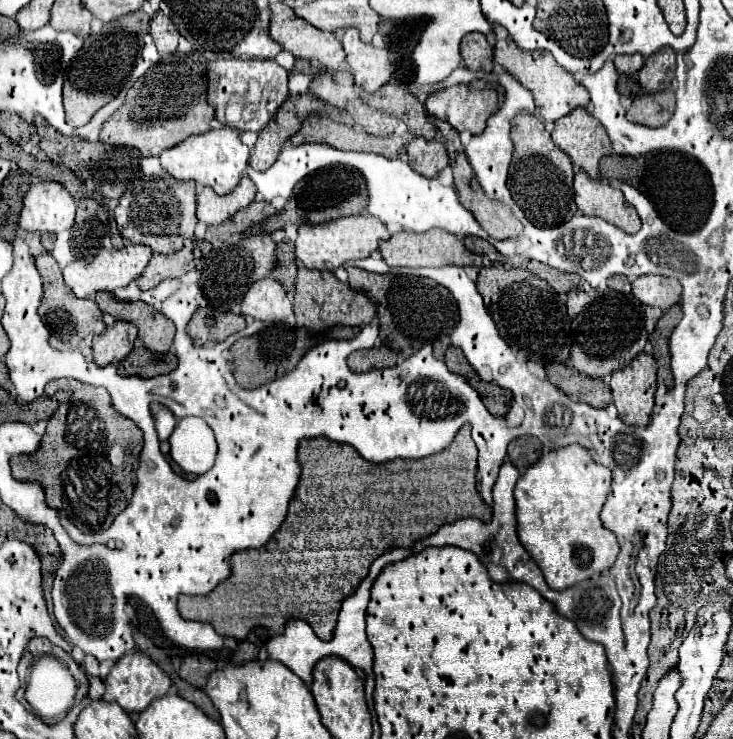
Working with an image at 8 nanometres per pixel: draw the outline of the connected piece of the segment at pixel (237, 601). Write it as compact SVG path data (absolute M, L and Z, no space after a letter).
M468 424L460 428L452 444L440 454L422 460L398 458L386 464L368 462L350 444L338 444L322 436L302 440L298 450L302 476L282 528L272 536L266 548L236 552L230 560L232 576L220 582L212 594L180 596L180 616L186 620L208 622L220 636L236 640L246 640L246 636L258 626L282 634L286 622L298 618L306 620L322 640L330 640L342 600L354 594L378 556L396 546L410 548L416 540L422 540L434 534L440 526L452 524L460 518L478 518L482 522L492 518L490 508L484 504L476 488L476 452Z

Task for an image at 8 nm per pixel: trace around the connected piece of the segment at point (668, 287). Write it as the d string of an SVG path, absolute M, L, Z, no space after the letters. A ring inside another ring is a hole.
M640 276L632 282L632 294L642 304L666 310L680 302L682 286L678 280L666 276Z

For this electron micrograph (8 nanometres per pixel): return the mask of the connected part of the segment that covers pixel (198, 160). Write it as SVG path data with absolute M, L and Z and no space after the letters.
M224 126L224 128L210 130L200 136L186 138L184 142L176 144L174 148L164 150L164 154L160 154L160 162L162 162L162 168L172 178L200 182L204 186L210 186L216 194L222 196L236 188L238 180L242 178L244 168L248 166L248 156L250 156L250 148L246 144L242 144L240 134L236 130Z

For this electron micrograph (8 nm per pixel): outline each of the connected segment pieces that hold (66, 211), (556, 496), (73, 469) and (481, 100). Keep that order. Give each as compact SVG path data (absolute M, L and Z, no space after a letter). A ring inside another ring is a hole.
M58 182L32 184L24 196L20 228L26 232L58 234L74 226L76 200Z
M578 444L542 454L540 460L520 476L520 482L516 484L514 490L518 538L522 546L528 550L530 558L540 566L546 584L552 590L566 590L582 580L592 578L602 570L608 570L614 564L620 546L616 542L616 536L610 530L606 530L598 518L608 496L608 486L610 486L610 470L596 464L588 454L588 450L584 450Z
M70 378L52 380L44 388L46 394L58 390L70 390L70 402L62 404L48 420L46 434L36 454L12 458L12 476L18 482L38 482L44 488L46 502L56 510L64 510L70 522L82 532L102 532L112 524L114 516L128 506L128 494L132 496L134 492L138 458L144 444L142 432L132 420L112 408L110 394L104 388ZM62 474L70 474L66 476L66 490Z
M474 80L470 84L460 84L460 86L452 86L446 90L438 90L432 92L426 102L426 112L438 120L448 120L448 124L452 128L456 128L458 132L472 132L472 134L482 134L486 128L486 120L498 110L498 92L494 90L492 84L484 82L484 80Z

